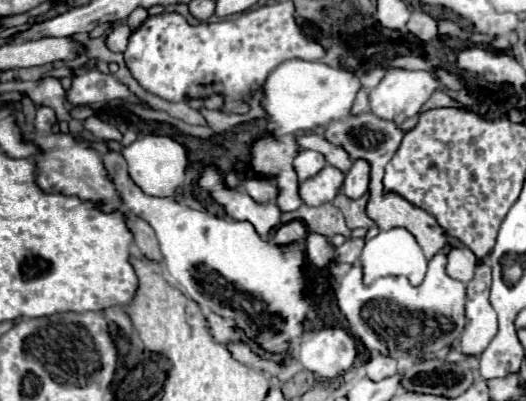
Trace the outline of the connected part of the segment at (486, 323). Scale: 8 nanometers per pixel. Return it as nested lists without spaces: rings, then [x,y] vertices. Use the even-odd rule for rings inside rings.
[[[481,263],[475,269],[475,277],[467,283],[467,325],[461,335],[459,351],[479,359],[485,347],[497,333],[497,317],[495,309],[489,303],[489,287],[491,287],[491,269]]]

